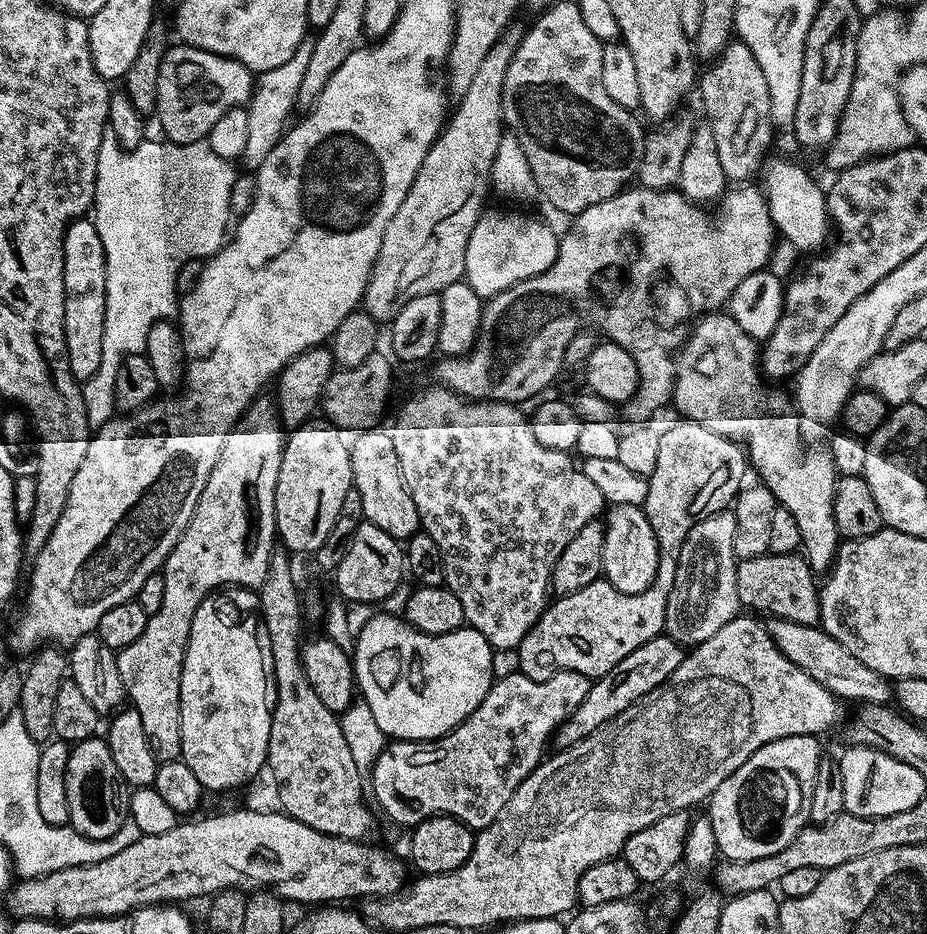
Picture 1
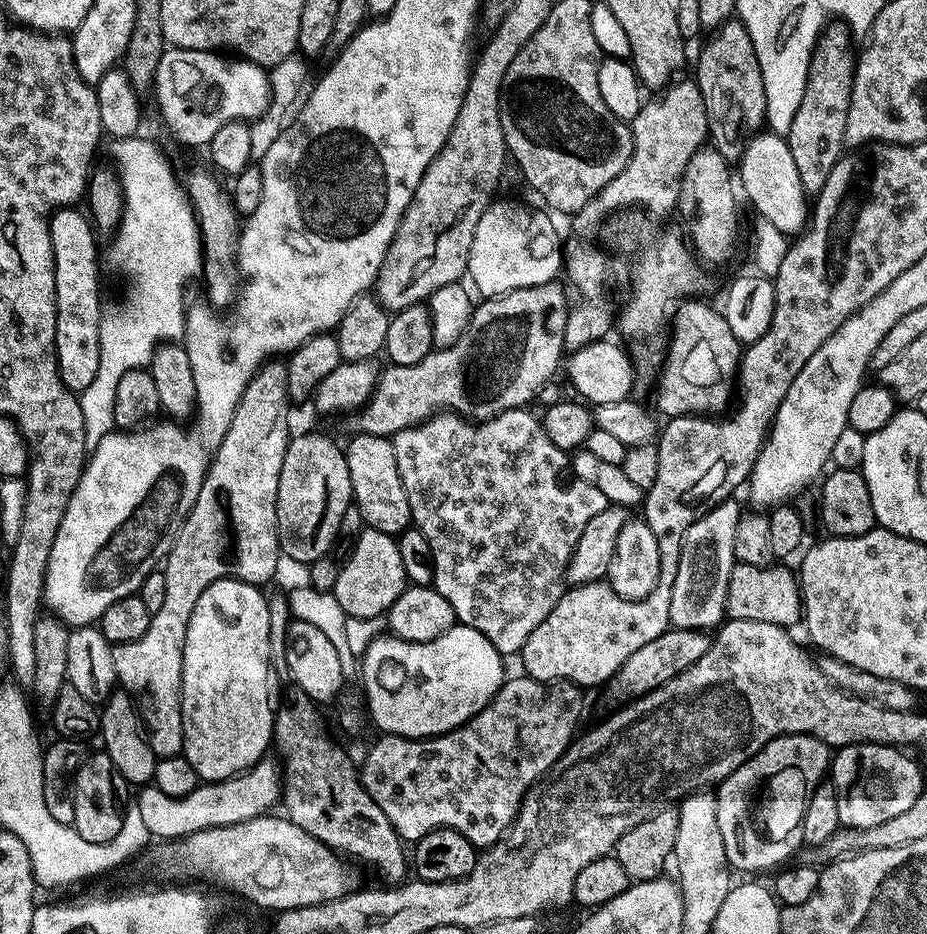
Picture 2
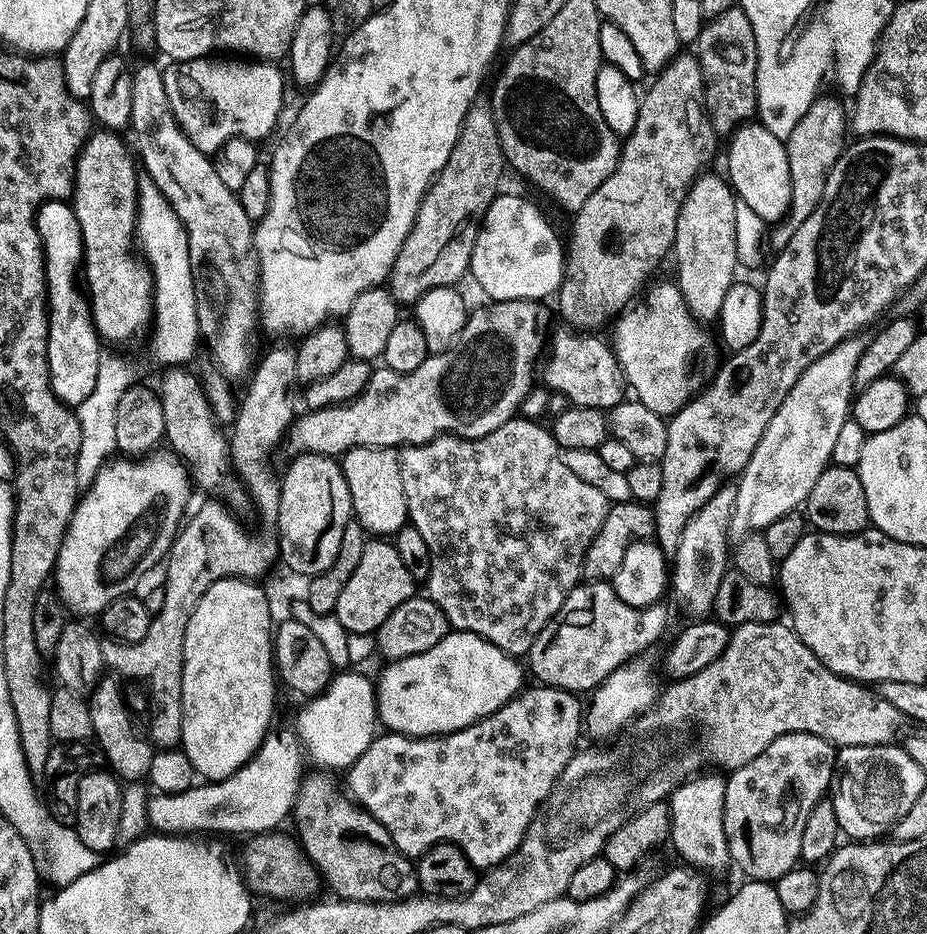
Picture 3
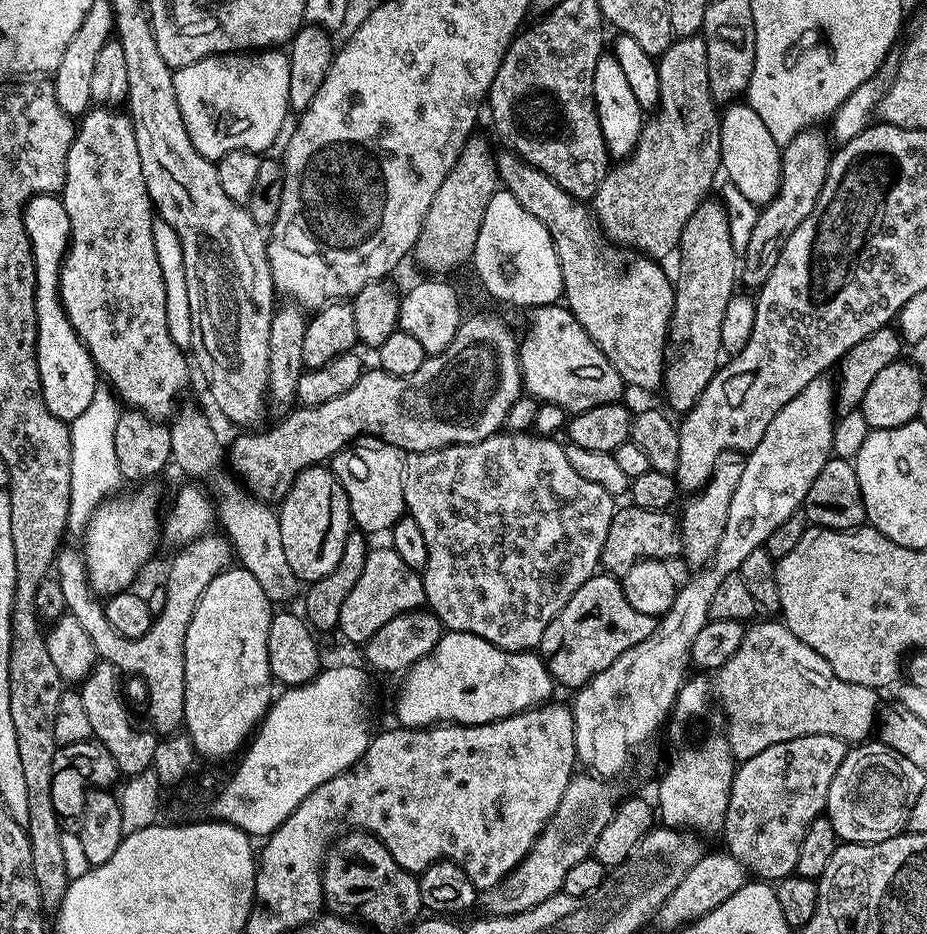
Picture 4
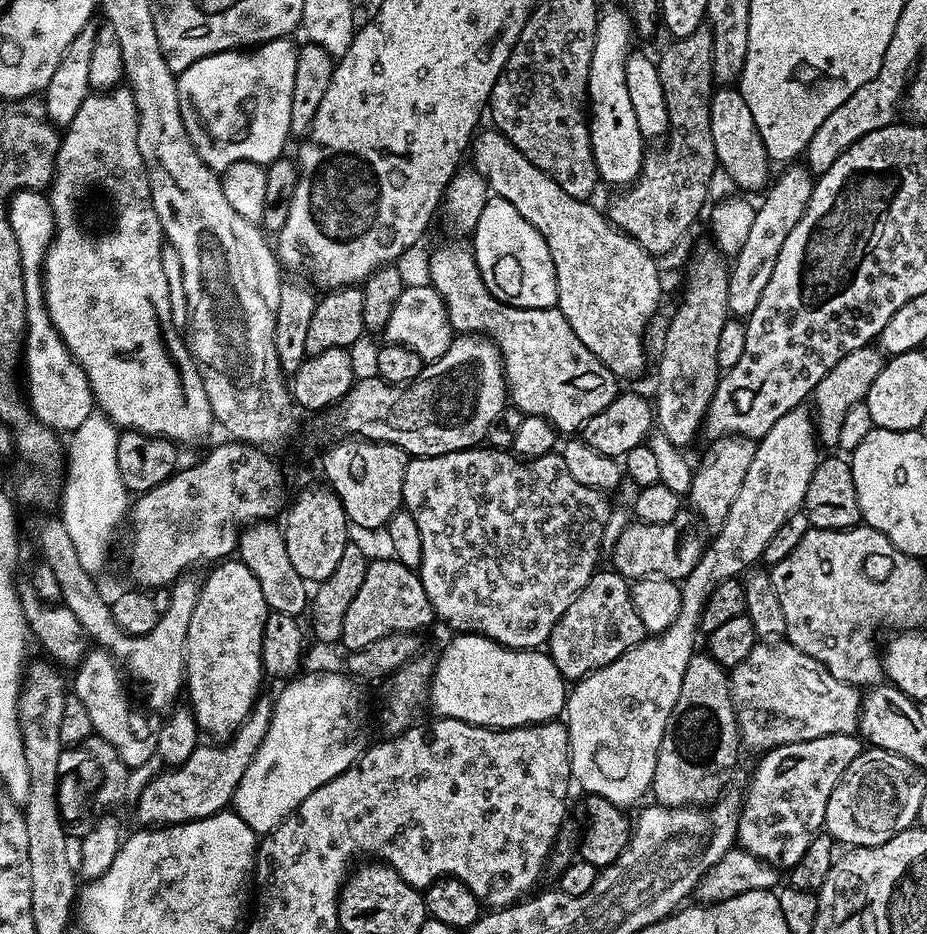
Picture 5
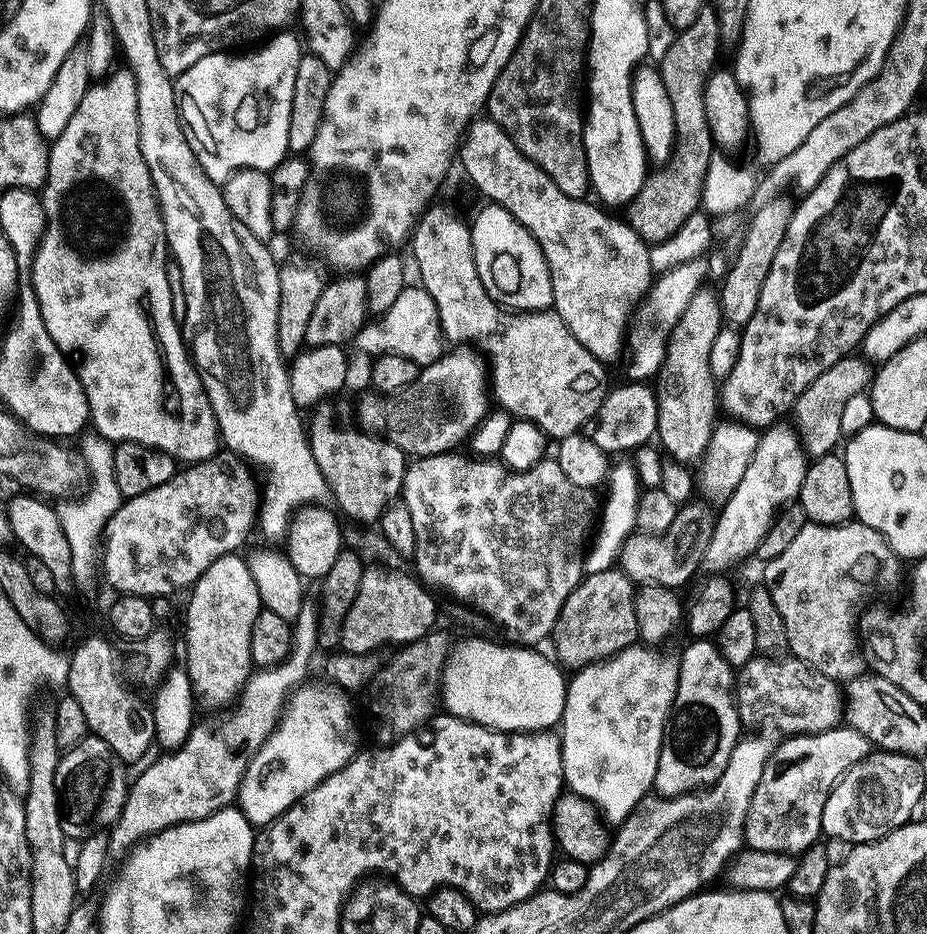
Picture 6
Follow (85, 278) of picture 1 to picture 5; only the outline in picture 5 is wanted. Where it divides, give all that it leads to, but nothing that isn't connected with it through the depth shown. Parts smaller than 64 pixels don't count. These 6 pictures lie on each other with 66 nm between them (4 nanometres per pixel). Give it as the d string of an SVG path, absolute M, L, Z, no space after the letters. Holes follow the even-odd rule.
M40 190L17 192L8 201L8 221L18 242L23 270L23 290L26 298L26 327L22 337L24 344L24 376L28 379L27 403L32 415L50 429L60 434L71 434L88 416L93 415L92 387L82 366L72 357L72 351L64 345L50 322L48 307L44 301L42 273L48 247L56 233L52 203Z

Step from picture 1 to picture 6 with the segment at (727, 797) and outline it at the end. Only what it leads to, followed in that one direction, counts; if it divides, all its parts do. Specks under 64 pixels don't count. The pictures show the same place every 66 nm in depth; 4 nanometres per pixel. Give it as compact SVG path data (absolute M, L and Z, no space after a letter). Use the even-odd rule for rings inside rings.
M837 726L825 732L792 734L785 740L788 741L776 752L776 765L765 776L759 777L752 806L748 811L747 824L744 827L744 839L749 849L804 854L819 841L816 839L821 839L822 810L833 786L853 766L868 759L870 743L862 733L855 732L847 726Z

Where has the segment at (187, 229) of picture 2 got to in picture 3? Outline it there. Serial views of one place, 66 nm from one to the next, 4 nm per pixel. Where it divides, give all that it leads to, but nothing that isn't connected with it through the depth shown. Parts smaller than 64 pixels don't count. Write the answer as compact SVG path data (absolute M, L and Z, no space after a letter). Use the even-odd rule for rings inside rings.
M147 178L140 180L140 193L136 207L136 242L139 251L148 262L152 272L152 318L150 337L152 336L152 356L160 366L188 366L196 356L196 347L201 347L202 337L198 318L196 317L196 283L192 277L190 266L190 246L186 238L186 230L174 214L170 202L165 198L158 186ZM101 359L98 366L98 382L94 382L94 390L86 402L75 405L74 411L78 418L78 426L82 430L82 446L76 459L78 482L82 486L90 485L103 464L117 451L114 426L118 423L118 402L122 402L122 394L134 383L132 368L120 360Z

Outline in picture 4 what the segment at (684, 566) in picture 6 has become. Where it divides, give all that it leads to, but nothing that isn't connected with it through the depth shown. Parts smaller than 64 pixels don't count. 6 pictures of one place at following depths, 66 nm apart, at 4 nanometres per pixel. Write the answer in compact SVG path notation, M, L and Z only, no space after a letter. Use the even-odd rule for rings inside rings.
M635 506L617 507L614 518L610 522L610 534L606 534L606 542L602 546L600 568L607 575L623 578L640 560L671 561L671 556L679 557L682 552L680 526L675 515L665 510L655 512Z

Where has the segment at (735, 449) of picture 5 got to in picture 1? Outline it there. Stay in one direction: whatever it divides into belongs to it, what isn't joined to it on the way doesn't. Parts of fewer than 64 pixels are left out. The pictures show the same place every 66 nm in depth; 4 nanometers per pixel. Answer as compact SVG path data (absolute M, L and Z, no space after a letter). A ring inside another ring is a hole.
M725 510L692 526L674 574L674 586L666 602L663 635L681 646L695 646L718 634L726 622L741 611L736 585L737 559L734 554L735 511Z

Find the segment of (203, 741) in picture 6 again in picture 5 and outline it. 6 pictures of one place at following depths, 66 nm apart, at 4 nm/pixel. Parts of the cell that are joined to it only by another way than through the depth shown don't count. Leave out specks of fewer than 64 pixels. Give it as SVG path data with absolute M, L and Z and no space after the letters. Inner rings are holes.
M257 699L252 710L227 742L200 742L186 762L162 770L135 797L136 816L144 826L171 826L201 820L225 811L270 726L273 701Z

